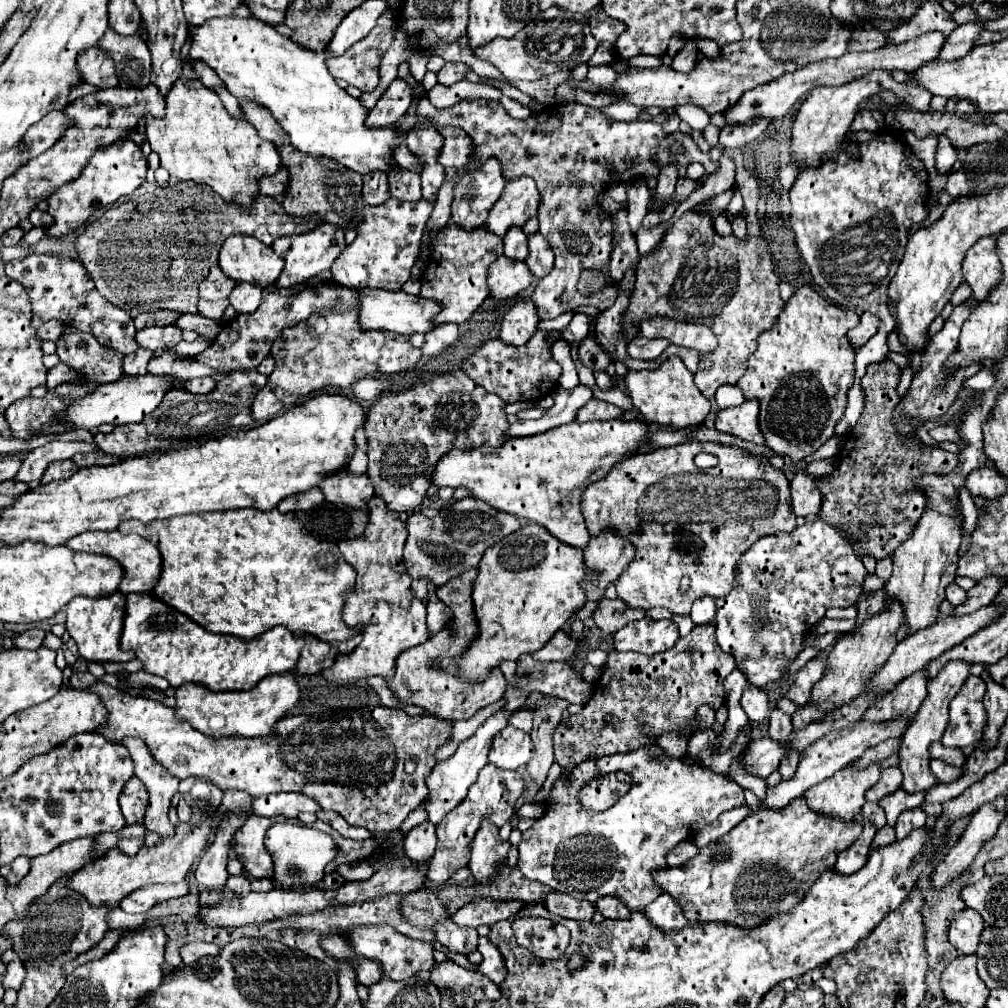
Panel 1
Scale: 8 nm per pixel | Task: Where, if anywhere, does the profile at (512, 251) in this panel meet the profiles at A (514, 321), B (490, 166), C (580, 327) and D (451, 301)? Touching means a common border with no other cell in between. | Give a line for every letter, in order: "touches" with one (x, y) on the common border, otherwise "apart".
A: apart
B: apart
C: apart
D: touches (502, 246)

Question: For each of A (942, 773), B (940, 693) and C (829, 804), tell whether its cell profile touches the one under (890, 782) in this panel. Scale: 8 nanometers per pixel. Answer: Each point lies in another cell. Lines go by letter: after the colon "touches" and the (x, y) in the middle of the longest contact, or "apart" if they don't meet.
A: apart
B: touches (902, 775)
C: touches (871, 786)

